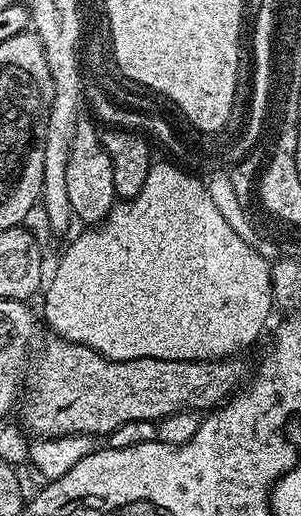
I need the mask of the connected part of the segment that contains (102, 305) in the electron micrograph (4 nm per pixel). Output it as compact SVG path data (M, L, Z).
M157 167L153 174L147 173L147 181L143 181L143 189L139 189L139 193L134 199L126 199L124 201L118 201L113 204L111 213L106 217L102 223L90 226L88 229L82 230L82 233L78 239L73 239L69 243L69 248L61 255L61 260L57 263L57 268L53 271L53 276L48 276L47 282L43 287L43 295L45 291L45 319L49 322L49 327L58 338L66 339L72 343L78 343L79 345L87 345L87 349L95 349L95 353L99 353L103 357L108 359L114 359L115 361L135 361L136 359L162 359L163 361L207 361L227 359L238 354L237 351L240 347L249 347L257 338L261 335L261 330L265 327L265 322L269 319L269 310L274 310L275 304L273 301L273 272L271 270L270 260L264 259L259 252L255 249L251 249L251 245L247 245L247 241L243 241L243 237L239 237L239 233L235 233L235 229L231 229L231 225L227 225L227 221L223 221L223 216L219 214L219 208L215 205L215 201L211 201L211 195L205 194L205 191L201 190L198 183L192 181L192 179L185 179L181 172L175 171L171 167Z

